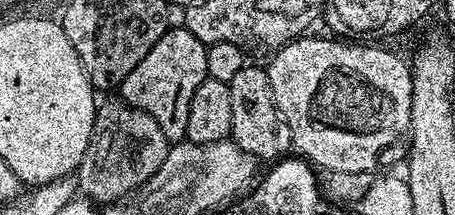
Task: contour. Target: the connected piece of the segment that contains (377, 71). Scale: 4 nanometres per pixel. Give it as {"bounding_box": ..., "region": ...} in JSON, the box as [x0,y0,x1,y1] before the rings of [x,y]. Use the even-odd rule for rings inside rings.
{"bounding_box":[266,37,412,173],"region":[[[297,37],[284,44],[266,63],[276,108],[290,125],[293,148],[309,164],[325,167],[328,173],[372,173],[376,166],[392,169],[395,163],[403,164],[412,137],[411,66],[394,52],[384,47],[367,47],[364,41],[339,43],[336,39],[308,38]]]}

